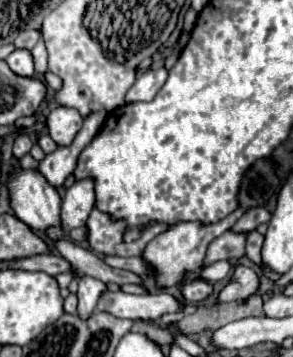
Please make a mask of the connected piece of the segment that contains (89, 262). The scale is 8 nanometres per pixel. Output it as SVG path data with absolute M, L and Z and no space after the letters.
M52 227L46 233L50 239L56 241L56 249L60 251L60 255L72 265L72 269L80 275L90 275L94 279L100 279L104 283L116 283L116 285L124 285L124 283L142 283L142 277L132 273L132 271L124 271L124 269L114 269L110 265L106 265L96 253L82 249L78 245L74 245L72 241L64 239L64 233L60 227Z

